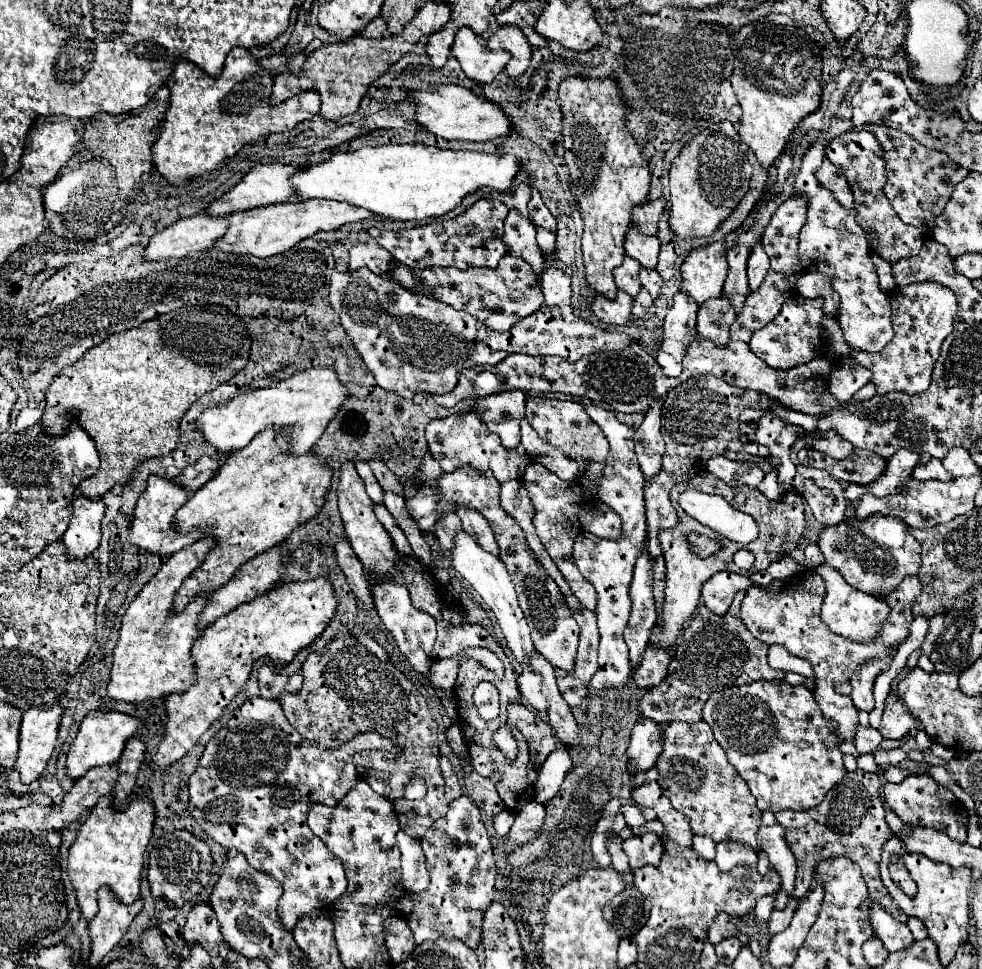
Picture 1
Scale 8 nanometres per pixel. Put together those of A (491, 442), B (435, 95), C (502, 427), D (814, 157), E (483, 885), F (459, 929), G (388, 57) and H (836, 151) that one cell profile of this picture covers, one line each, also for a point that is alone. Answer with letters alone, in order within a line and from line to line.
A
B
C
D
E F
G
H

